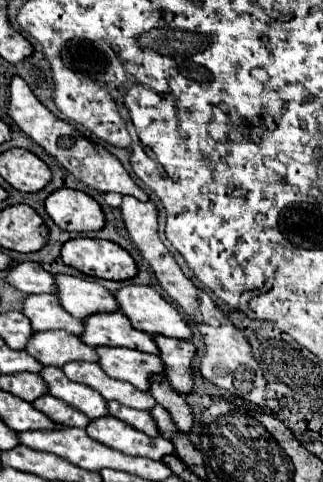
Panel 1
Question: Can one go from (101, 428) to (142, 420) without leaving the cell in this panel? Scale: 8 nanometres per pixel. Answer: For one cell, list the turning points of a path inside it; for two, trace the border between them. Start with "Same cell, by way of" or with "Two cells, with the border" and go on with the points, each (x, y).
Two cells, with the border (109, 414), (112, 417), (121, 419), (124, 423), (128, 423), (134, 429), (142, 431), (148, 437), (156, 438), (160, 436)

